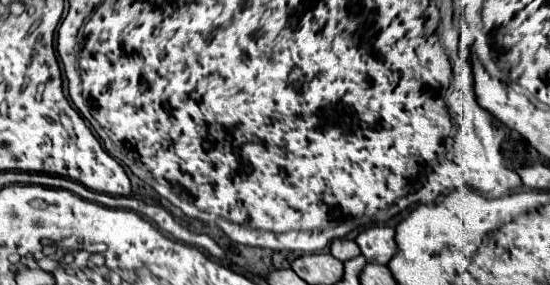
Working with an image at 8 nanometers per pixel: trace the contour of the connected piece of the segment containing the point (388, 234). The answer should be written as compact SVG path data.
M386 225L370 227L370 229L362 231L354 241L358 243L358 247L368 263L386 265L392 259L392 255L396 253L394 229L386 227Z

